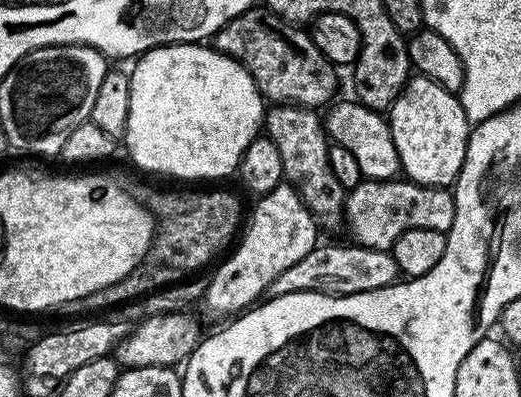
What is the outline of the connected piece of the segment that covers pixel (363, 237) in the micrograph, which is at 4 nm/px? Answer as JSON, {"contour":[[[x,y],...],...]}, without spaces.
{"contour":[[[362,179],[345,195],[344,228],[349,228],[350,238],[363,247],[392,250],[403,231],[426,229],[448,234],[451,223],[455,223],[455,199],[452,188],[444,185],[419,185],[408,179]]]}

